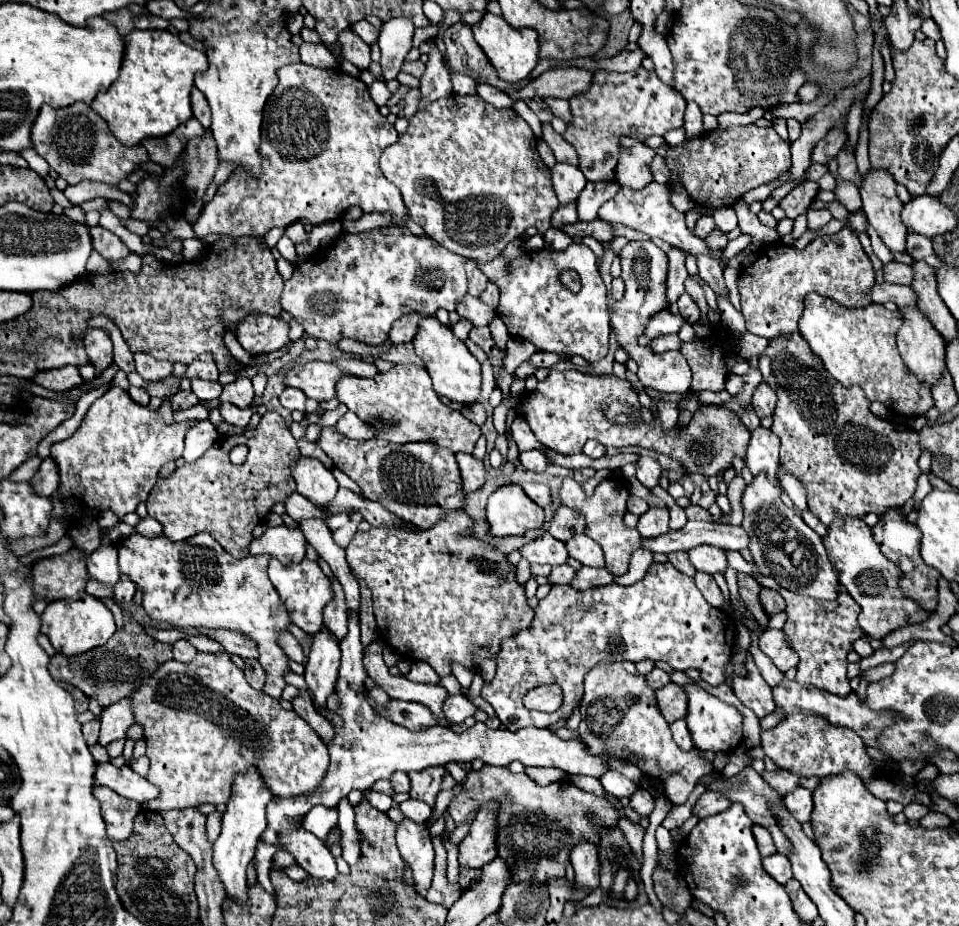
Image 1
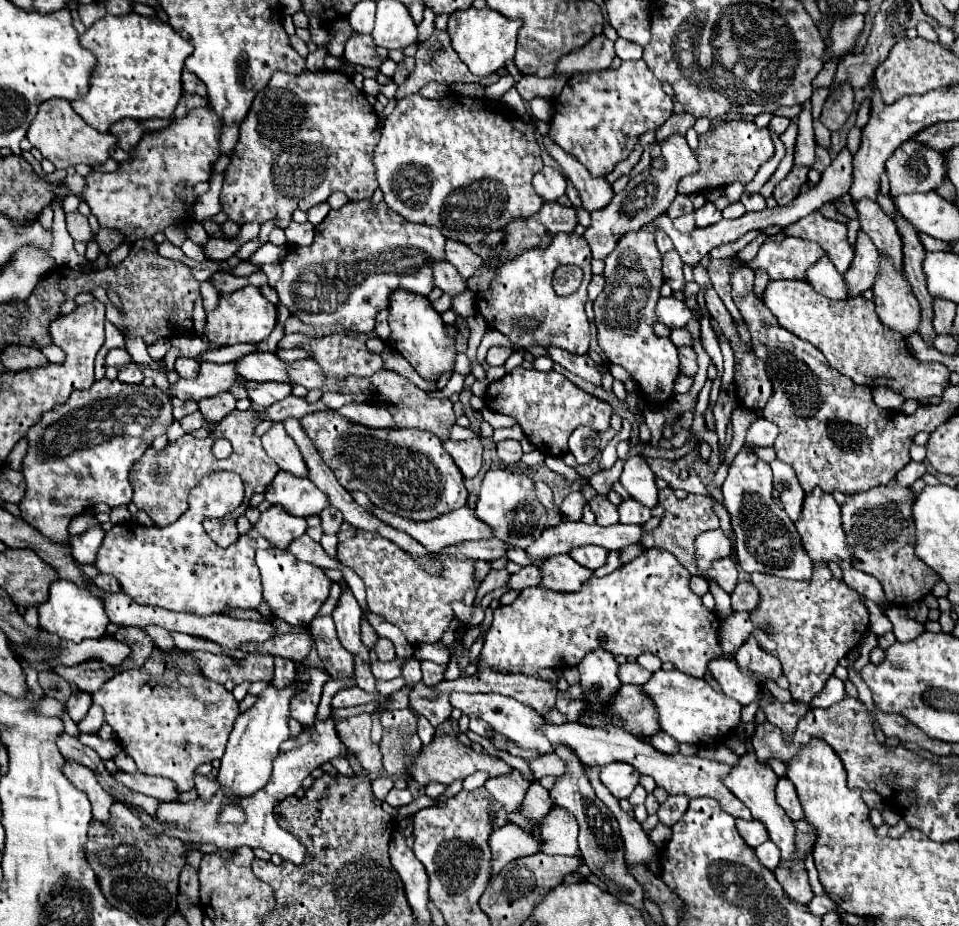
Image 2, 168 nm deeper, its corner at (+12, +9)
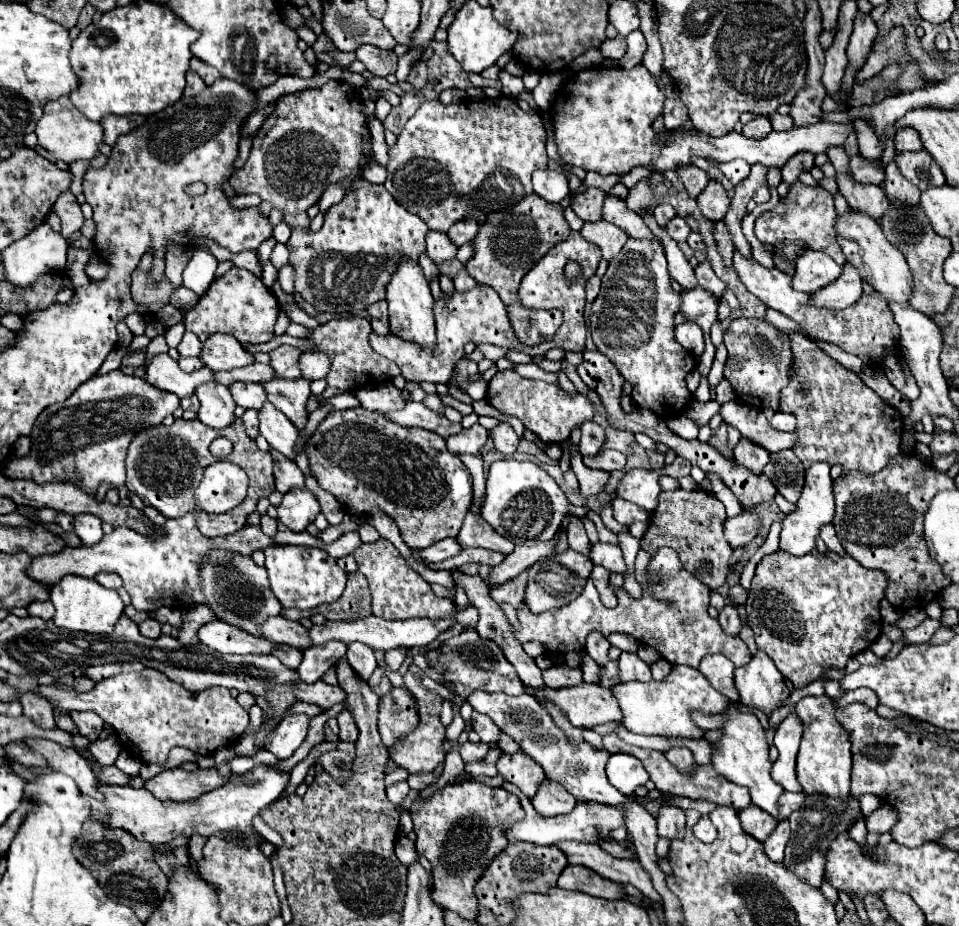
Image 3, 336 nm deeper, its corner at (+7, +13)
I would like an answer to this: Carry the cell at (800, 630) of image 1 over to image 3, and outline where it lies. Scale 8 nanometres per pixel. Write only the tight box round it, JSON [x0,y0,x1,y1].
[746,552,888,686]

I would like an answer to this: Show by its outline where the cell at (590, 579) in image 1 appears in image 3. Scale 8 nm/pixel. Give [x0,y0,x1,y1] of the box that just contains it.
[524,550,594,614]

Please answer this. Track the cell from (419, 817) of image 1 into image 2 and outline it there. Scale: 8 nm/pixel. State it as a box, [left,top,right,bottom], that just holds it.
[385,788,413,808]

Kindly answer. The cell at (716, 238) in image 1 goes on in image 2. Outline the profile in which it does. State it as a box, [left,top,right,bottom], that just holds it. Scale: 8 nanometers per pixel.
[695,202,721,228]

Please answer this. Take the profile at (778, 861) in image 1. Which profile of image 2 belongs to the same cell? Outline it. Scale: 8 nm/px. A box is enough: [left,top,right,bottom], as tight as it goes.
[755,840,779,872]

